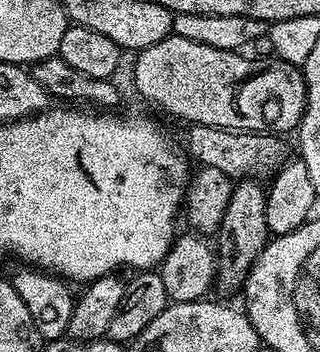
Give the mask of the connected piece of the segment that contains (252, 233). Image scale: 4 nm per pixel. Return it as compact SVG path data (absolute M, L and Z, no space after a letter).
M239 180L231 187L229 208L225 208L225 216L217 231L217 282L227 290L238 291L251 271L251 265L257 256L267 247L269 231L265 220L265 204L267 191L258 181Z

